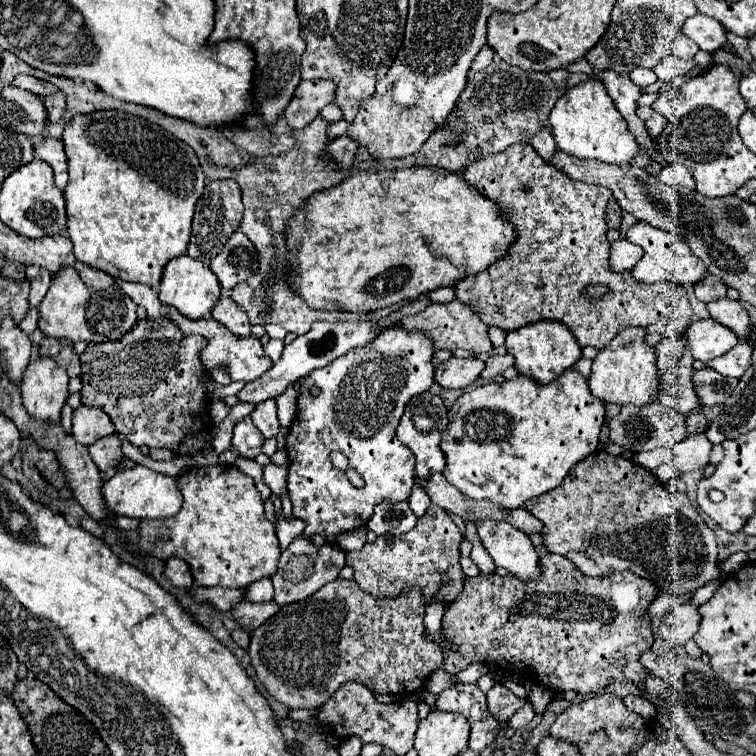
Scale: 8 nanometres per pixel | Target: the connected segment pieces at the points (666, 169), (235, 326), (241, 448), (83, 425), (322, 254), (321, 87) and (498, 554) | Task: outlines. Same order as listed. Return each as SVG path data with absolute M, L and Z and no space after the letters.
M665 164L661 168L661 172L657 174L657 178L669 186L687 186L687 188L695 188L695 180L689 174L689 170L683 164Z
M221 296L221 300L217 302L217 308L213 310L213 318L241 338L251 336L251 324L247 314L229 296Z
M247 416L247 420L241 420L241 422L235 424L231 448L233 448L239 456L253 460L255 456L261 454L263 440L265 440L265 438L261 436L261 432L255 428L255 424L251 422L251 418Z
M79 406L73 412L73 438L79 444L93 444L97 442L101 436L109 436L113 434L115 428L109 420L109 416L105 416L105 412L101 408L93 408L93 406Z
M411 166L405 170L381 170L381 172L359 170L359 172L353 172L351 176L347 176L341 184L313 194L313 198L307 200L307 208L303 208L297 216L291 218L291 224L287 228L287 250L289 250L287 260L291 266L289 282L293 284L293 288L297 288L297 292L305 298L305 302L313 308L371 312L371 310L387 308L387 306L393 306L393 304L399 304L405 300L415 300L417 296L423 296L435 288L453 286L453 284L457 284L457 280L479 274L479 272L487 270L493 262L507 256L507 252L511 248L509 244L513 244L515 240L517 240L517 232L515 232L511 220L507 218L505 210L497 202L493 202L487 196L483 196L481 192L477 192L471 184L465 184L465 178L461 174L449 172L439 166Z
M301 80L295 96L285 110L285 118L291 130L303 130L313 122L323 106L335 96L335 84L329 80Z
M497 520L477 522L477 532L495 566L509 570L519 580L541 578L541 556L527 534Z

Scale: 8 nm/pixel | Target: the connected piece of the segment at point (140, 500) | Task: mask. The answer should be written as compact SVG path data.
M135 466L131 470L119 470L111 480L103 482L101 492L103 492L103 500L111 512L129 516L129 518L173 516L181 508L181 492L177 492L175 478L153 472L145 466Z

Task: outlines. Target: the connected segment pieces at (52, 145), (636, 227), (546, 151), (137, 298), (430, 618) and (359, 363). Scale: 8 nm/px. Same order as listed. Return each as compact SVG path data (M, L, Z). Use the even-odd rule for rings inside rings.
M43 140L35 144L35 154L45 160L55 172L55 184L63 190L67 186L67 154L61 140Z
M637 222L629 228L627 240L631 244L637 244L643 248L641 262L637 262L635 268L631 270L635 282L645 282L645 284L673 282L677 286L687 286L687 284L697 284L699 280L703 280L707 276L707 268L701 264L701 258L693 256L689 246L681 238L677 238L669 232L661 232L645 222Z
M545 128L545 132L539 132L539 134L533 138L533 144L531 144L531 146L533 146L533 148L537 150L537 154L539 154L543 160L547 160L547 162L551 162L551 158L555 156L555 150L557 150L549 128Z
M114 278L116 284L124 290L138 306L143 306L147 310L149 318L156 322L164 319L163 306L155 291L145 284L132 283Z
M429 604L427 606L427 614L425 614L425 626L429 630L429 634L439 636L441 638L441 618L443 618L443 606L441 604Z
M399 326L385 330L373 344L365 348L353 348L353 352L339 356L333 364L325 368L313 370L309 376L299 380L299 398L297 398L297 416L289 426L285 452L289 456L289 480L287 490L293 504L293 516L305 522L305 536L311 538L313 534L323 536L327 542L333 542L335 536L341 532L349 532L367 524L373 508L383 500L403 502L409 498L413 488L413 454L409 448L397 440L395 428L403 416L405 404L431 388L433 384L433 342L425 338L421 332L407 332ZM317 386L319 394L309 396L309 388ZM331 452L341 452L347 456L349 466L363 474L363 488L355 488L349 478L347 470L339 470L331 464Z

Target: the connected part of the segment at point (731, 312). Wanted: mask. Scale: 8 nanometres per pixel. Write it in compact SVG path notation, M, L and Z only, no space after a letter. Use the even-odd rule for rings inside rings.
M715 300L713 304L707 304L707 310L713 320L733 330L743 344L749 344L749 332L751 332L751 320L747 310L737 300Z

